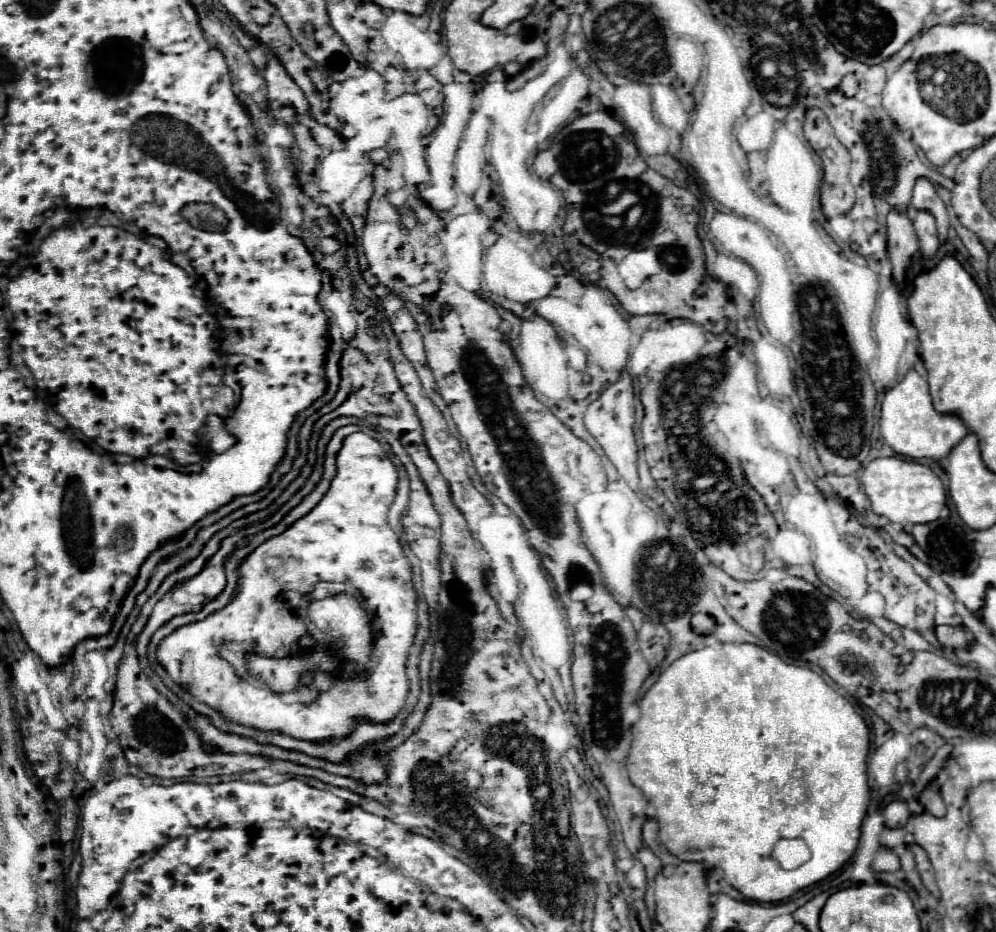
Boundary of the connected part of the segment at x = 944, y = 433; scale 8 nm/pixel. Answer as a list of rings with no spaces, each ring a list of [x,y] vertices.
[[[909,370],[905,378],[885,392],[885,400],[881,404],[881,436],[883,440],[899,454],[909,458],[933,458],[941,460],[951,452],[951,446],[967,434],[967,426],[957,414],[941,414],[933,408],[929,388],[923,376],[915,370]]]

